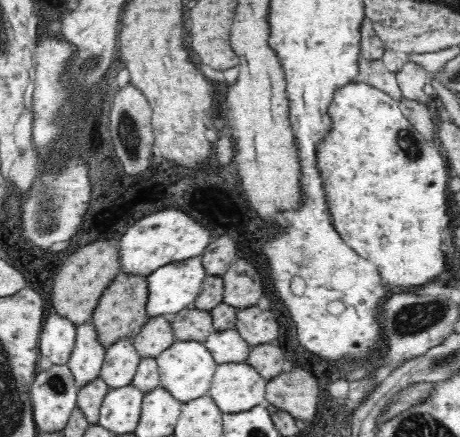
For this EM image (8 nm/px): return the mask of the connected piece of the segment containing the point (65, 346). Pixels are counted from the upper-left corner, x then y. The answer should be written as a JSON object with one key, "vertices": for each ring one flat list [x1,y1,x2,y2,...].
{"vertices":[[50,313,40,334,40,354,55,366,65,366,73,354,76,338,77,329,72,322]]}

